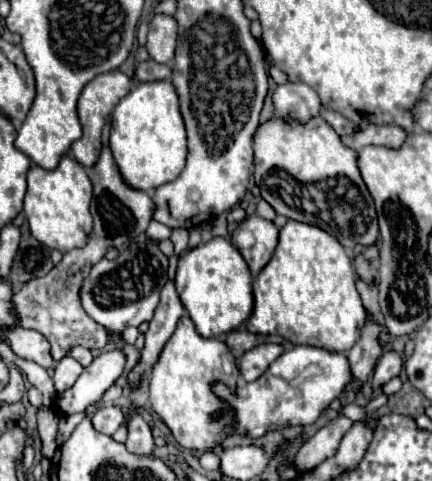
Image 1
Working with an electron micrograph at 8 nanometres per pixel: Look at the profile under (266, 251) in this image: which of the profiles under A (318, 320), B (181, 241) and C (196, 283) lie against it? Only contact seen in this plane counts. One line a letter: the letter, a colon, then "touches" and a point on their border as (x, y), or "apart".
A: touches (272, 254)
B: apart
C: touches (243, 258)

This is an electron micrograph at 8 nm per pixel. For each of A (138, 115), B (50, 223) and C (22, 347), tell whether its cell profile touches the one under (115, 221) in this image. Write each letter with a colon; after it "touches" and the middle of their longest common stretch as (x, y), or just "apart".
A: touches (121, 176)
B: touches (88, 210)
C: touches (43, 337)

